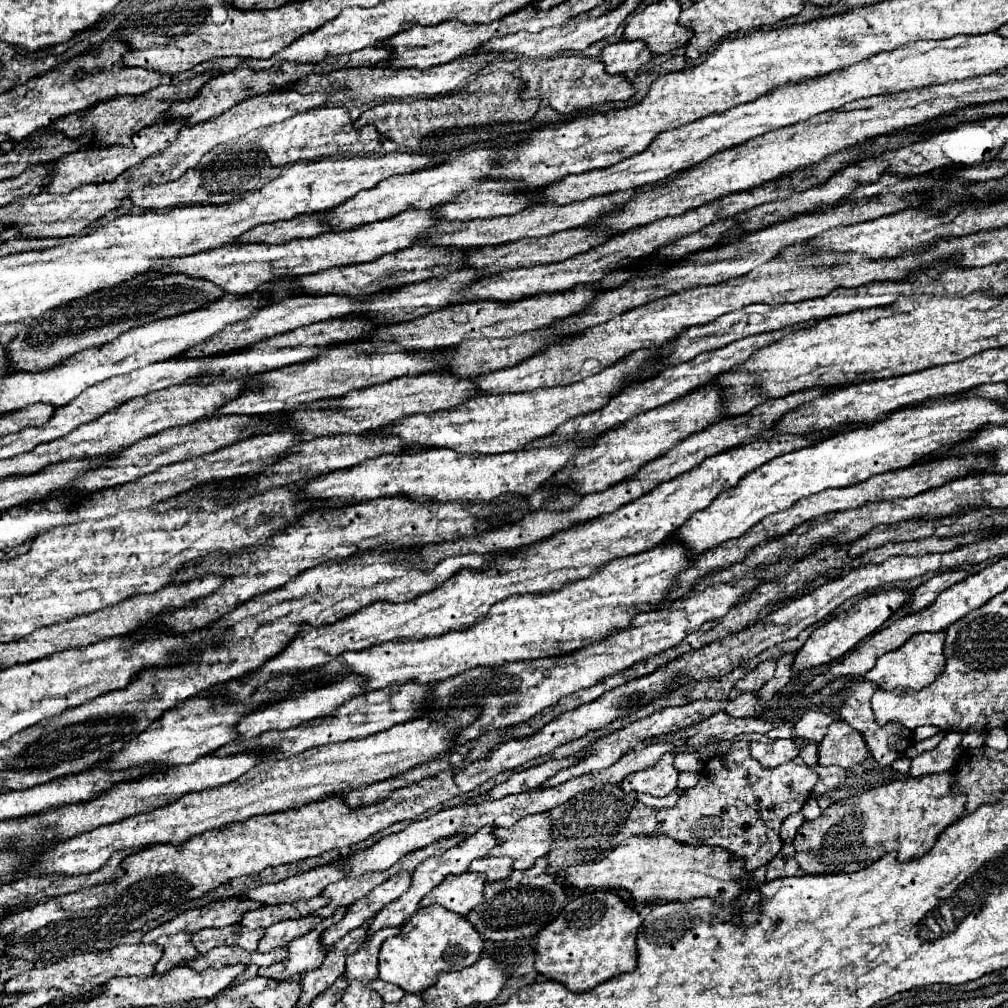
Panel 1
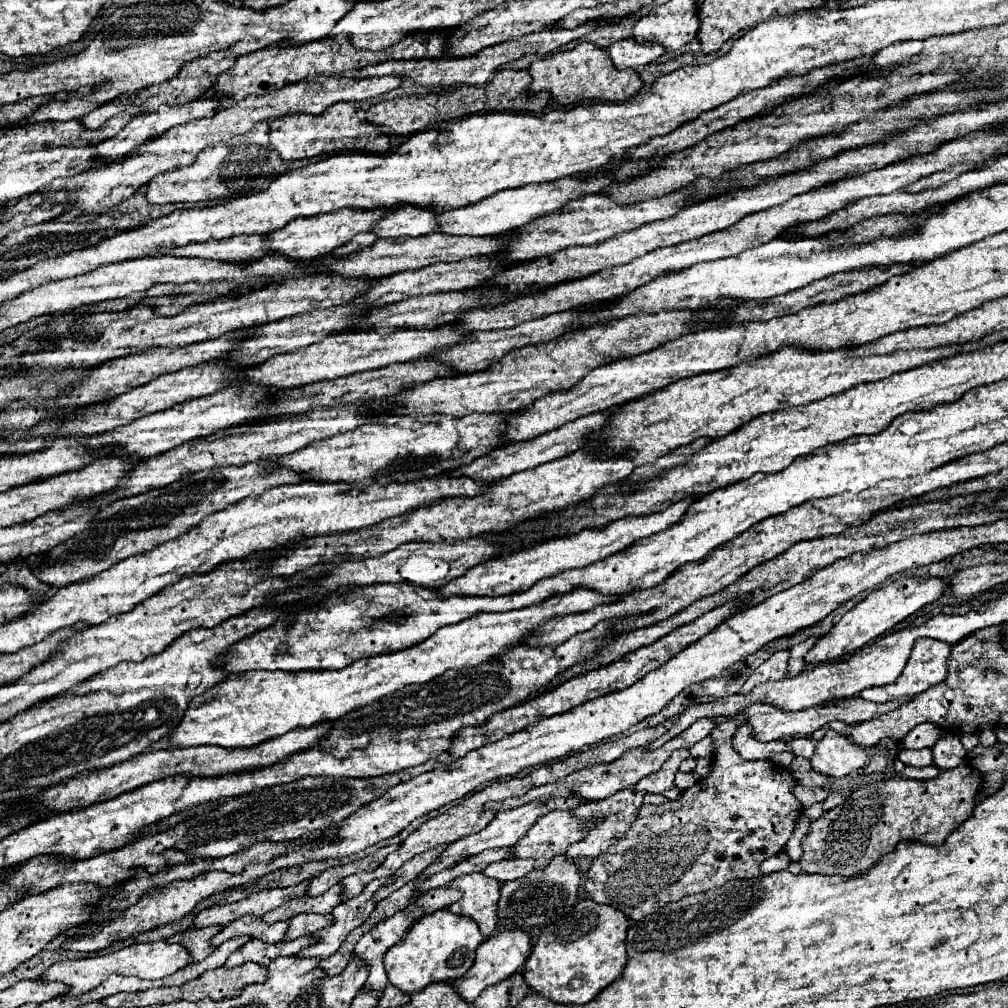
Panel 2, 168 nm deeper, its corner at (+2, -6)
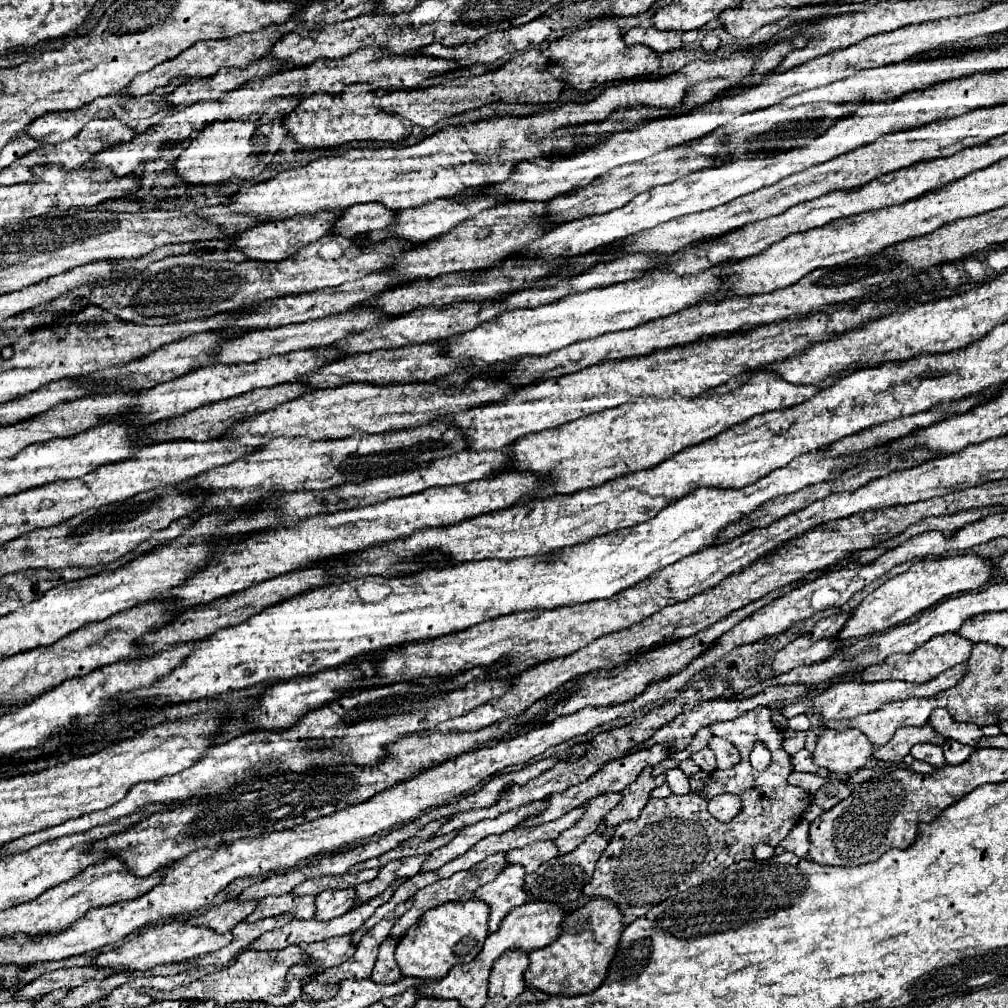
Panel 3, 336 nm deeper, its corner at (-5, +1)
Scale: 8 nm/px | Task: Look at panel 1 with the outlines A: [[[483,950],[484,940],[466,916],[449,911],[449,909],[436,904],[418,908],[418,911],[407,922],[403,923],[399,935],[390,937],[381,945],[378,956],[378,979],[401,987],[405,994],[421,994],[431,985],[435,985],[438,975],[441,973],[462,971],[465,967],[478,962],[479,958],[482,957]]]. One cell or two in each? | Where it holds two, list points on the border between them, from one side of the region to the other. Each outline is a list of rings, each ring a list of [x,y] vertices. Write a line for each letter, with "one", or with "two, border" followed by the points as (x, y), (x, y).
A: one

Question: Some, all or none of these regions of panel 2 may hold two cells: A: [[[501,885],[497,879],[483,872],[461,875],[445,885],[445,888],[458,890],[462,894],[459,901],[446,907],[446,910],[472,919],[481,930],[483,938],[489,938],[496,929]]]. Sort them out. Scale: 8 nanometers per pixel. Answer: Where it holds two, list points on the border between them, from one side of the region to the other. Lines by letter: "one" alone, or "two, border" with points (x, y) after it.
A: one

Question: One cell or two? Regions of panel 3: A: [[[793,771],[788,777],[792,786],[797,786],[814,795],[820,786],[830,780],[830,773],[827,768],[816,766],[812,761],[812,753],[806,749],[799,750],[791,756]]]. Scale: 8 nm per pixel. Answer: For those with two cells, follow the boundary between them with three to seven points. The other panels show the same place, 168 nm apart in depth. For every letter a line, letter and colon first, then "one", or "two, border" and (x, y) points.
A: two, border (793, 770), (813, 773), (822, 777), (829, 776)

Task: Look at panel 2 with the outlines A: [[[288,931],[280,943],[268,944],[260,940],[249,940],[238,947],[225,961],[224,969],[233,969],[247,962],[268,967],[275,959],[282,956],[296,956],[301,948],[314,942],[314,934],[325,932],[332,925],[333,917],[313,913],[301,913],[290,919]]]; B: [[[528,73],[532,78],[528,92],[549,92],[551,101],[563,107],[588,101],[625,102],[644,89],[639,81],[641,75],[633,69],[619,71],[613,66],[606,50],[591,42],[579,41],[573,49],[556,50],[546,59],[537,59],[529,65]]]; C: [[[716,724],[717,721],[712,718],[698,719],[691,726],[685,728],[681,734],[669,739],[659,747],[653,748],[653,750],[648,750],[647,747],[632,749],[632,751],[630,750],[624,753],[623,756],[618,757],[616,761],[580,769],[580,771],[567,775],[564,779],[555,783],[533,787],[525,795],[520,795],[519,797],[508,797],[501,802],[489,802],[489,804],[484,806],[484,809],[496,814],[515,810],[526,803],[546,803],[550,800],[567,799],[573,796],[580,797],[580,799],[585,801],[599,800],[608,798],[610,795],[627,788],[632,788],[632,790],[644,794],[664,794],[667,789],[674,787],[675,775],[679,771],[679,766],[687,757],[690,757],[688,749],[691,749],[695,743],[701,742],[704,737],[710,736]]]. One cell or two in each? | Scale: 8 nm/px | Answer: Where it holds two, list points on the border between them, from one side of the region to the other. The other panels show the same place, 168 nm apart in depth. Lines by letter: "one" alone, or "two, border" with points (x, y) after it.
A: two, border (313, 936), (303, 935), (291, 941), (281, 942)
B: one
C: two, border (688, 748), (677, 748), (666, 759), (659, 770), (644, 776), (631, 787)

